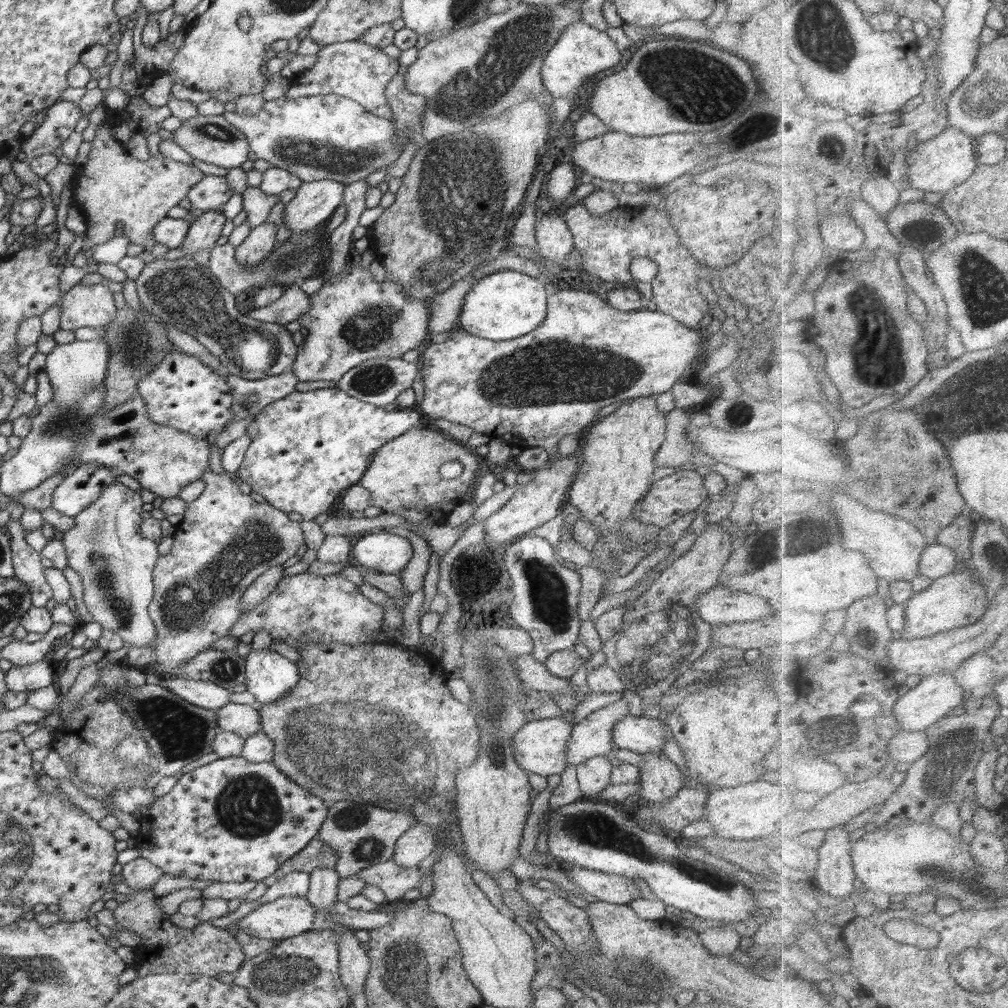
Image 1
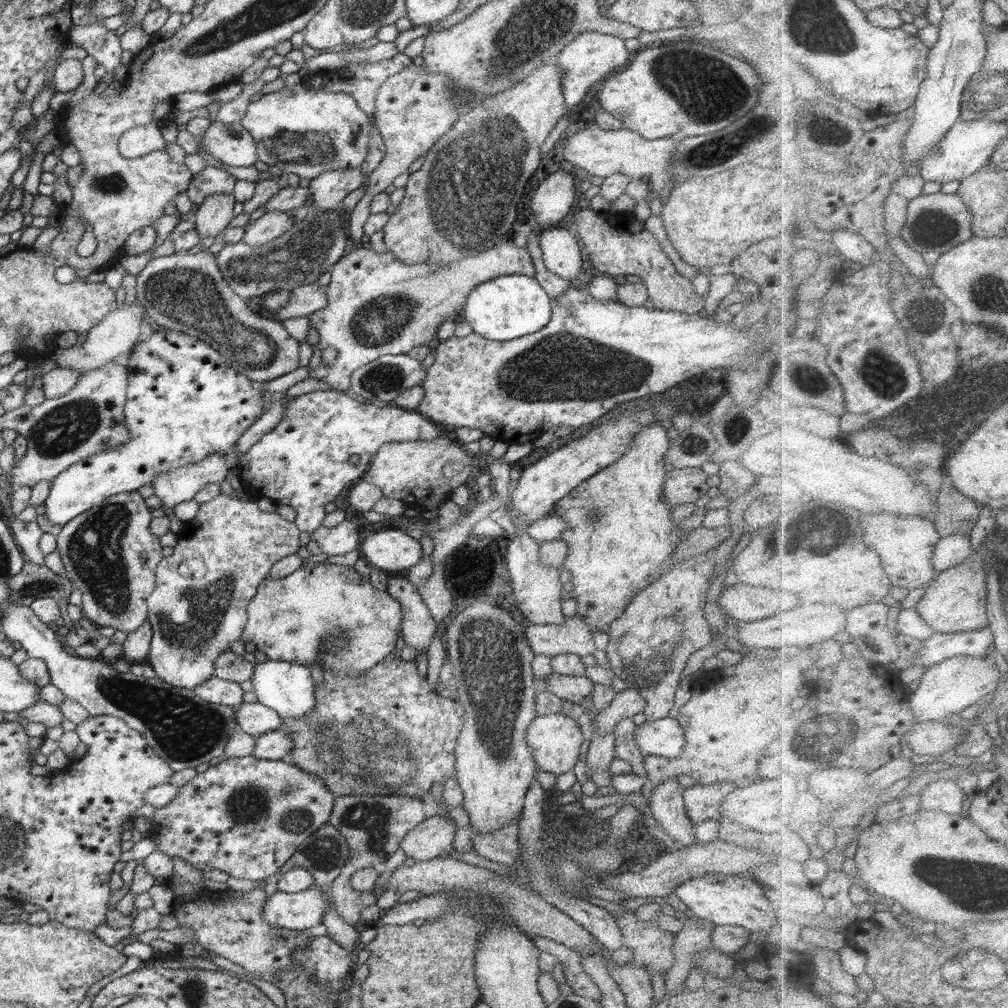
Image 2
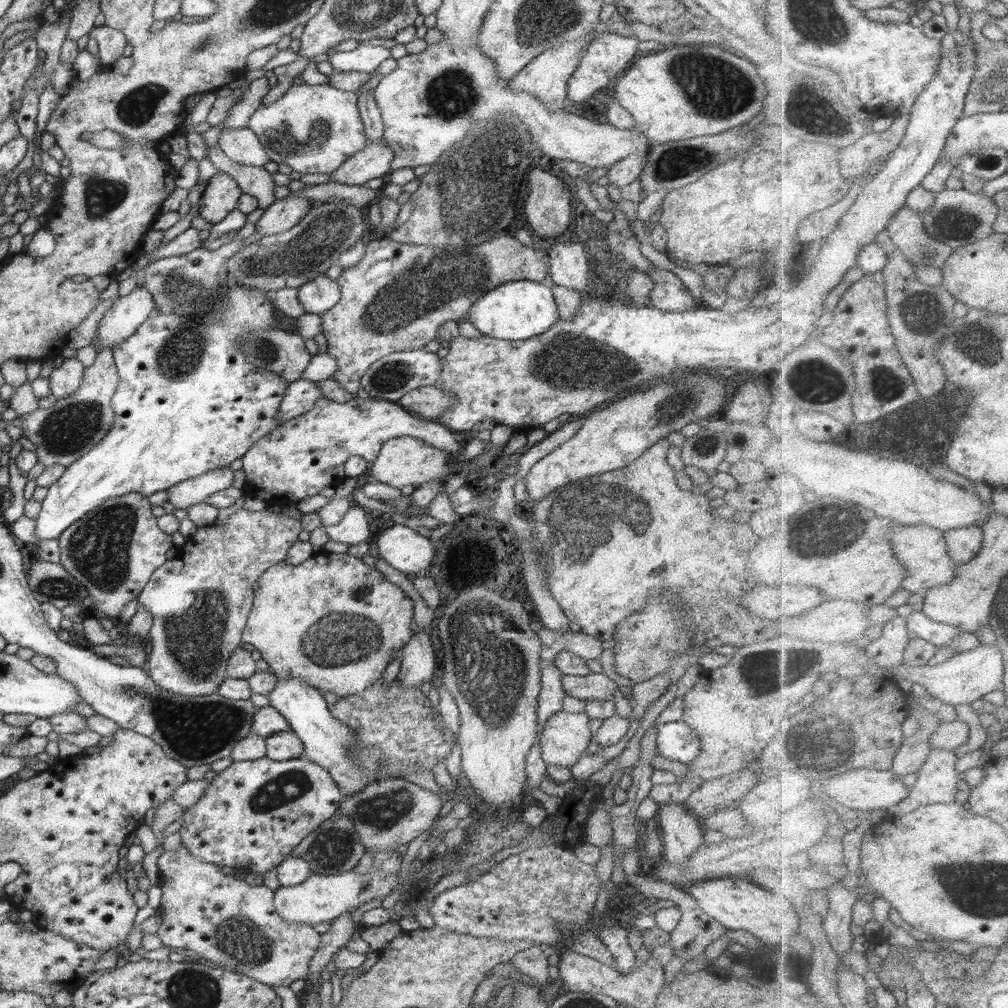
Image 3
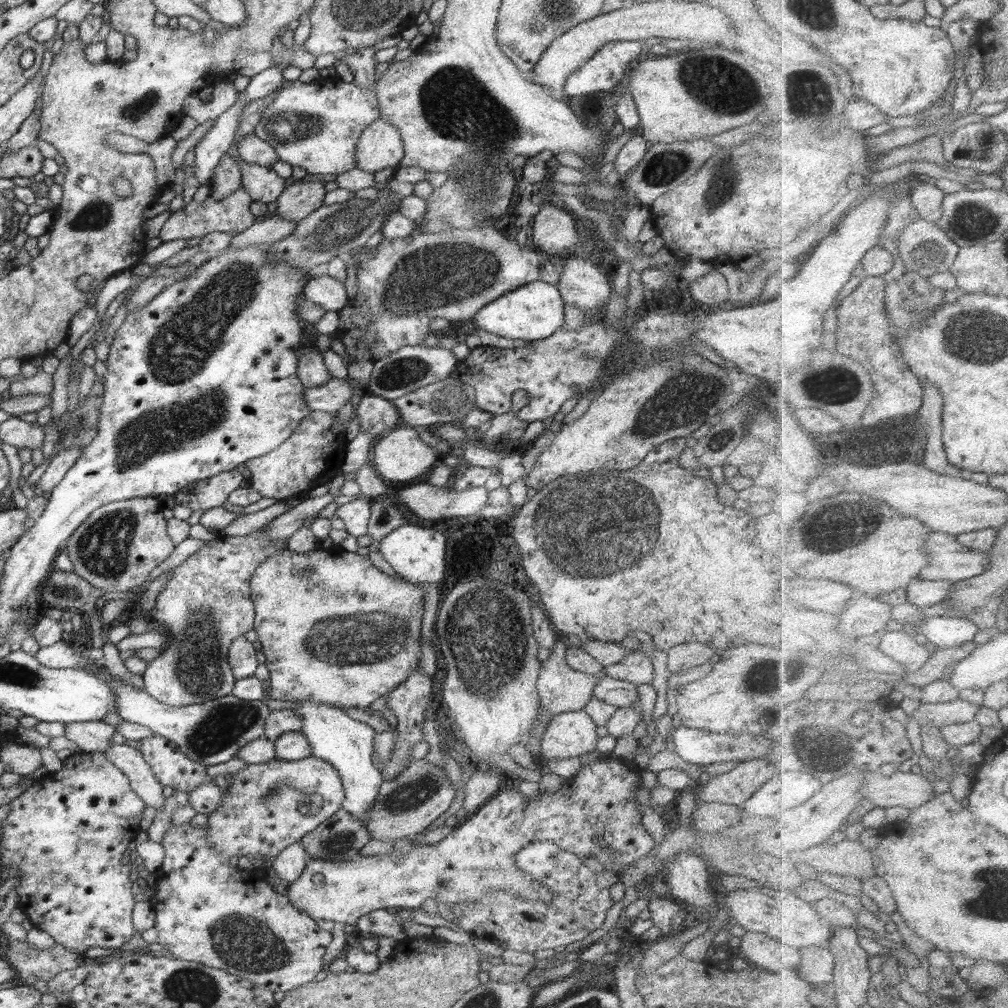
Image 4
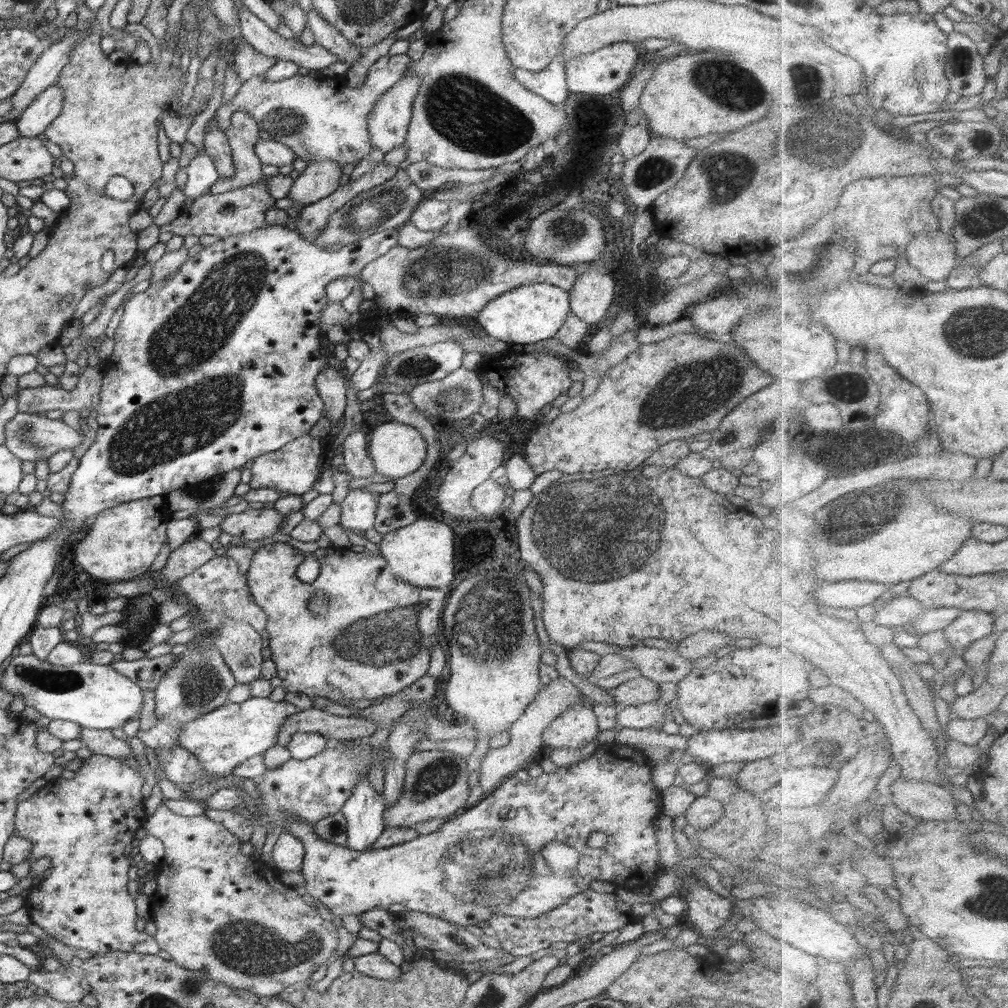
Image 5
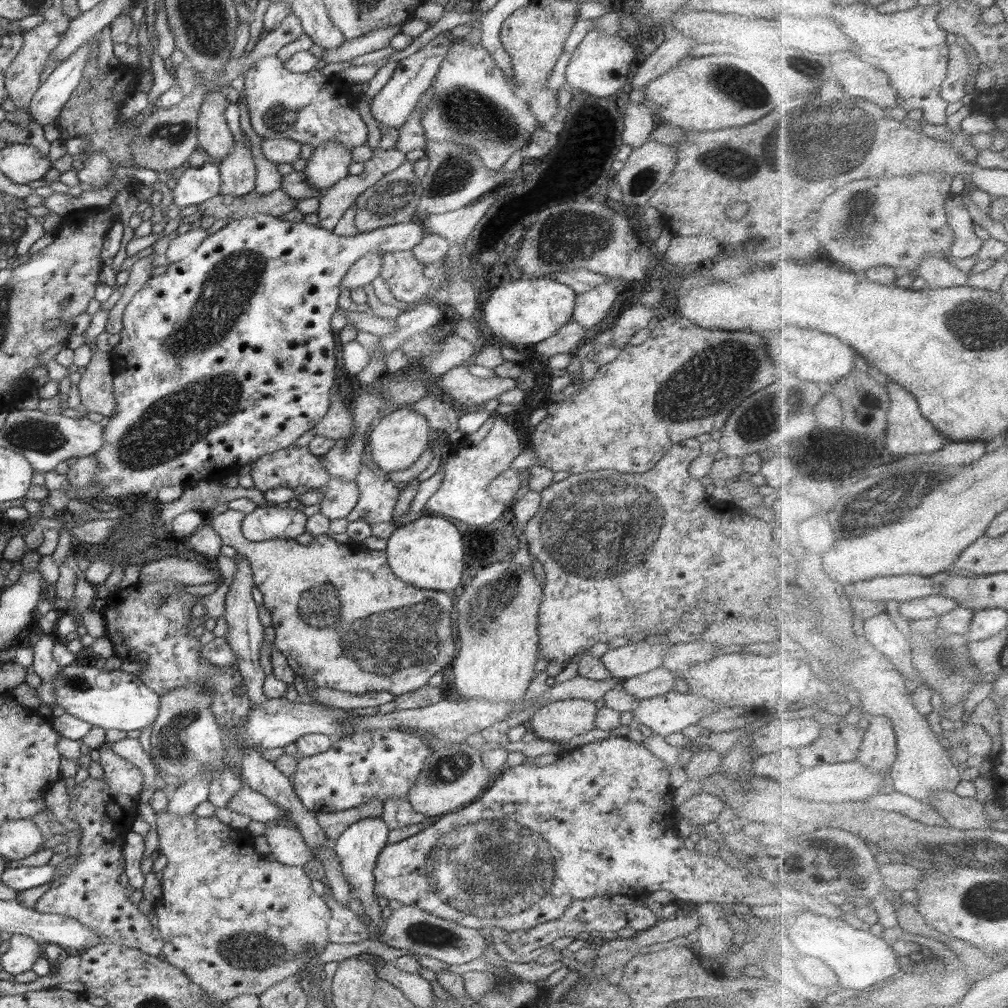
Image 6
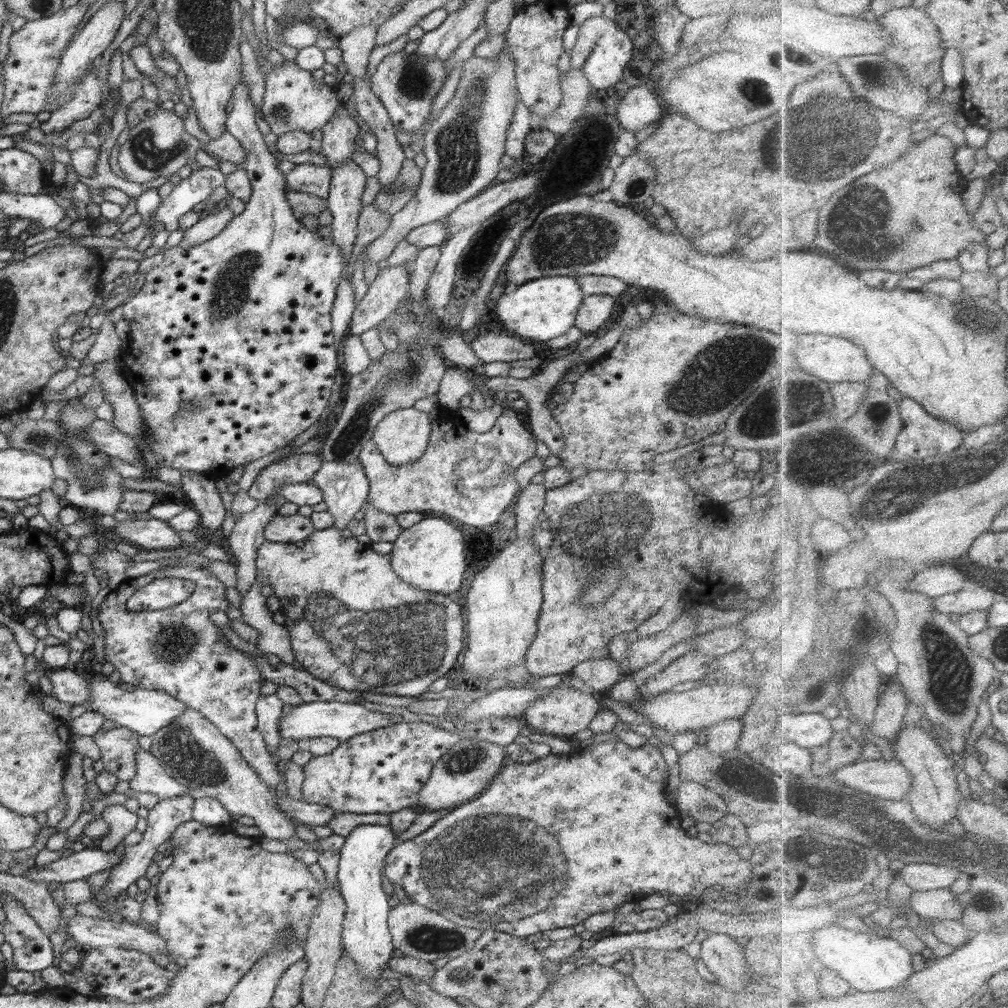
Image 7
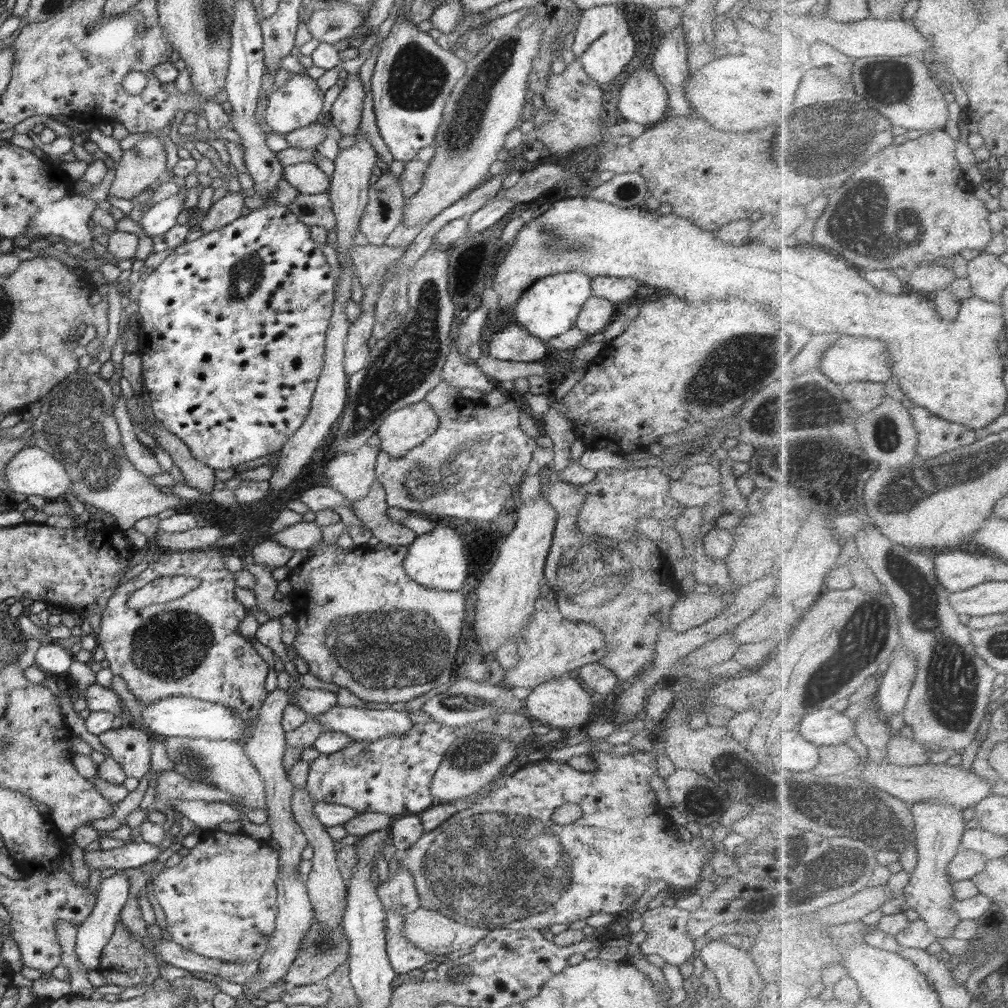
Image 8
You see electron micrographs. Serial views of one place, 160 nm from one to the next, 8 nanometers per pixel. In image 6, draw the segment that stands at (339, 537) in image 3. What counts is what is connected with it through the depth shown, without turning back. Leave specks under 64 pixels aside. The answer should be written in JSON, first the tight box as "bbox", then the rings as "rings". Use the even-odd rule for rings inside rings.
{"bbox":[346,460,402,526],"rings":[[[374,460],[371,464],[361,461],[360,473],[356,477],[360,498],[346,518],[348,523],[364,521],[372,526],[381,522],[391,522],[402,491],[398,490],[396,483],[386,479],[387,475],[388,473],[384,473]]]}

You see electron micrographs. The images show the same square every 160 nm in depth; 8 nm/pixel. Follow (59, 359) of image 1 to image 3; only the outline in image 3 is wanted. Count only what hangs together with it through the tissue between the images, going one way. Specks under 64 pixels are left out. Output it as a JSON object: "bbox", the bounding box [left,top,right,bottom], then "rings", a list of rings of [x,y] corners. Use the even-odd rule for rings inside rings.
{"bbox":[97,286,155,349],"rings":[[[143,286],[127,296],[116,298],[97,326],[101,349],[107,346],[114,349],[114,346],[130,338],[146,322],[155,306],[152,295]]]}

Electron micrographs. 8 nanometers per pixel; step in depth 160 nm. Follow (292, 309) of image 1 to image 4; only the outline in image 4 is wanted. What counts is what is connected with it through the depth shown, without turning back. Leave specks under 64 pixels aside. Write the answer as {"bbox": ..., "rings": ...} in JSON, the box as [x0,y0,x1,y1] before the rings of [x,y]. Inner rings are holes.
{"bbox":[303,274,349,312],"rings":[[[328,274],[311,278],[304,286],[303,297],[328,312],[344,308],[349,299],[344,283]]]}

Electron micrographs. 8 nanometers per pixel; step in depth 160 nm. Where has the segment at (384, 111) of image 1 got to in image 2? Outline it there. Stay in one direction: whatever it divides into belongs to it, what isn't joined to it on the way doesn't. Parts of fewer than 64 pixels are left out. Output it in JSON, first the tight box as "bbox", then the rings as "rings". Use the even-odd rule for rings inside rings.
{"bbox":[302,53,411,116],"rings":[[[403,53],[396,54],[388,60],[380,60],[380,62],[360,62],[354,66],[338,66],[332,70],[317,71],[313,77],[310,77],[306,82],[302,80],[303,86],[307,90],[330,90],[332,92],[340,91],[352,95],[357,102],[357,105],[366,114],[373,116],[375,108],[375,100],[378,89],[385,83],[385,80],[393,74],[398,74],[398,71],[404,70],[410,65],[411,59]]]}

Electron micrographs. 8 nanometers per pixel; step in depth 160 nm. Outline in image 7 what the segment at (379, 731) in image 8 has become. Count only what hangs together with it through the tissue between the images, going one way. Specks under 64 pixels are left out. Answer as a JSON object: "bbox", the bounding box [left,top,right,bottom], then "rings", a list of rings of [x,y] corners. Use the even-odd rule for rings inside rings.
{"bbox":[279,702,394,743],"rings":[[[309,702],[292,707],[292,710],[279,720],[279,735],[282,739],[294,738],[301,741],[303,738],[332,737],[338,738],[340,743],[350,741],[350,738],[394,724],[390,722],[392,714],[372,711],[366,707],[347,702]]]}

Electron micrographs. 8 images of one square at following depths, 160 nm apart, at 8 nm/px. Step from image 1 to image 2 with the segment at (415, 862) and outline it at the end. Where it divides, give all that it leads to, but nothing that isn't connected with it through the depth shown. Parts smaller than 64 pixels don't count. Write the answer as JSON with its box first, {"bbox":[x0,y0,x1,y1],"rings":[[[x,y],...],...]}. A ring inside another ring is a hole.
{"bbox":[400,815,455,861],"rings":[[[435,815],[426,817],[417,827],[414,827],[400,842],[400,848],[407,857],[415,861],[432,860],[444,852],[451,852],[455,822],[446,821],[444,817]]]}

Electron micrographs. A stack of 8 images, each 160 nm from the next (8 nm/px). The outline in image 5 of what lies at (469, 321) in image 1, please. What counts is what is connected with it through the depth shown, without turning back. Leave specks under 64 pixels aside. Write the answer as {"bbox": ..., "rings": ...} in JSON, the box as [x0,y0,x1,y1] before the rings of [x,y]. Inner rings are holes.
{"bbox":[476,283,572,345],"rings":[[[550,283],[525,284],[488,302],[476,315],[476,320],[482,326],[484,334],[496,340],[514,345],[534,344],[540,340],[553,338],[560,330],[572,314],[569,304],[568,293],[559,286]]]}

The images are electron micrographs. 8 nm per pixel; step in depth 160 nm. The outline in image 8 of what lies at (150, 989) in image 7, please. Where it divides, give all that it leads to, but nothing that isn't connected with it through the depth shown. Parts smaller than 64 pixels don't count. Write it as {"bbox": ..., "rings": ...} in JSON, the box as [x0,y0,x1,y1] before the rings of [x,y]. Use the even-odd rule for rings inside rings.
{"bbox":[97,919,159,989],"rings":[[[120,919],[110,942],[104,946],[100,958],[100,966],[98,966],[97,972],[106,979],[106,985],[122,986],[124,989],[136,987],[153,989],[154,983],[159,977],[159,964],[152,950],[144,947],[140,940],[134,939]]]}

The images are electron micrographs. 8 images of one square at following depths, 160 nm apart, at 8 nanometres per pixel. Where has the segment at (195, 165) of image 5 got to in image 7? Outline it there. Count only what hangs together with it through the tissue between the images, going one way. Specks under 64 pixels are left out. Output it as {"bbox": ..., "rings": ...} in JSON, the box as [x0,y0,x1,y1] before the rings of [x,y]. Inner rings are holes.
{"bbox":[154,167,225,230],"rings":[[[202,167],[191,172],[190,176],[173,185],[173,191],[155,210],[154,222],[162,222],[166,230],[178,230],[178,218],[193,210],[198,202],[204,202],[210,194],[225,185],[225,175],[220,169]]]}

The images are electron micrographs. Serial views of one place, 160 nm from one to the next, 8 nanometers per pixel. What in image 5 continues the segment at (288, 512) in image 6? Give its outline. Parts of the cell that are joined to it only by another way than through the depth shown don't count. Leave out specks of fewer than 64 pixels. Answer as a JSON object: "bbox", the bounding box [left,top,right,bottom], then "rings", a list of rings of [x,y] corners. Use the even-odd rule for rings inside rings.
{"bbox":[220,508,288,541],"rings":[[[246,508],[241,513],[227,514],[224,522],[220,524],[220,530],[242,538],[246,541],[258,541],[277,534],[281,523],[288,516],[281,515],[274,508],[260,508],[259,510]]]}

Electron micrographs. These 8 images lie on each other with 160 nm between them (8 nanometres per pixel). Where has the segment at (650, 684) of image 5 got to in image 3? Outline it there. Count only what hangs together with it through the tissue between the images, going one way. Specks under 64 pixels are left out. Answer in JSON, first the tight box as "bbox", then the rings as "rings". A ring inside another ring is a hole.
{"bbox":[561,673,619,700],"rings":[[[588,673],[586,676],[562,675],[561,683],[563,691],[567,695],[581,700],[608,700],[613,698],[613,692],[619,691],[619,687],[604,673]]]}

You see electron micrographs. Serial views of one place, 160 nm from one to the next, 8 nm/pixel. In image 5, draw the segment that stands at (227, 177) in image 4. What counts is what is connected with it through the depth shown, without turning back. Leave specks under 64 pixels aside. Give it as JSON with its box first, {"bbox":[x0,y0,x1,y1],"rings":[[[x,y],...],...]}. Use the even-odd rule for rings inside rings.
{"bbox":[203,114,235,177],"rings":[[[216,114],[206,127],[203,138],[205,151],[212,157],[220,177],[230,177],[235,173],[231,146],[226,138],[226,132],[216,127]]]}

